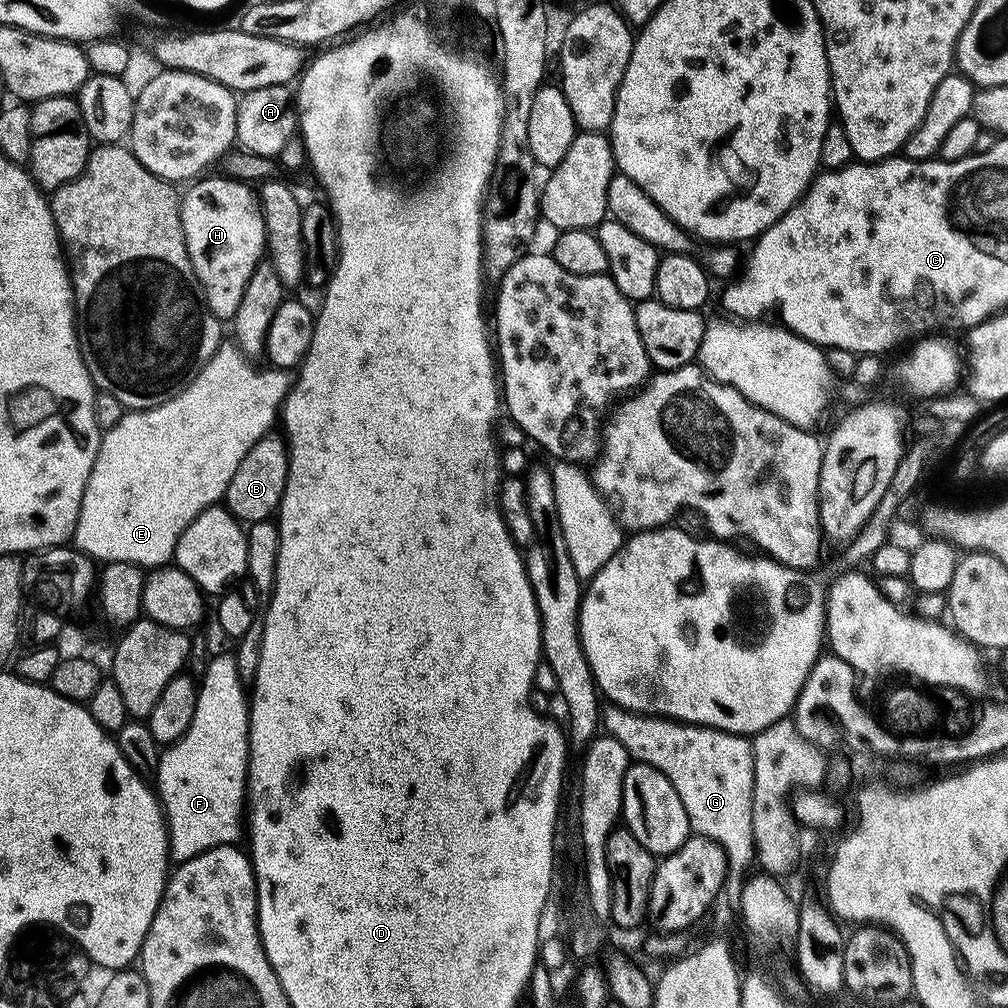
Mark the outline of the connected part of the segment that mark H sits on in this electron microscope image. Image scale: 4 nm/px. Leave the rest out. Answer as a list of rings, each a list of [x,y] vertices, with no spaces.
[[[231,178],[208,179],[193,183],[187,189],[189,192],[183,193],[182,230],[186,234],[188,257],[204,288],[210,310],[221,322],[232,322],[268,252],[268,220],[251,183]]]

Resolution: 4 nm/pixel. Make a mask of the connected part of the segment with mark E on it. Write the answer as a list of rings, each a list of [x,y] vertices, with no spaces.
[[[222,350],[216,357],[212,359],[211,362],[205,366],[202,370],[202,374],[198,374],[198,378],[188,389],[185,390],[178,398],[174,398],[170,402],[166,402],[162,406],[157,408],[151,408],[145,412],[128,412],[122,418],[122,422],[118,422],[118,426],[114,426],[114,430],[109,432],[104,432],[102,439],[100,441],[100,449],[98,450],[98,462],[94,462],[94,474],[90,474],[90,486],[86,486],[86,498],[82,498],[82,514],[78,518],[78,526],[76,527],[76,534],[74,537],[74,544],[77,544],[79,551],[83,555],[87,556],[89,560],[93,562],[99,562],[101,565],[106,564],[117,564],[118,562],[126,562],[127,564],[137,564],[139,568],[145,570],[155,570],[157,568],[163,568],[165,566],[171,565],[175,558],[175,550],[178,546],[179,539],[182,538],[183,534],[186,532],[187,528],[190,527],[192,523],[200,515],[203,514],[208,508],[212,508],[219,505],[221,501],[227,497],[228,487],[230,482],[234,482],[234,474],[238,474],[238,466],[242,466],[242,461],[246,459],[246,454],[250,454],[250,450],[254,450],[256,445],[256,440],[254,436],[250,433],[244,432],[244,363],[246,363],[246,357],[243,352],[239,350],[233,350],[233,352],[228,352],[228,350]]]

